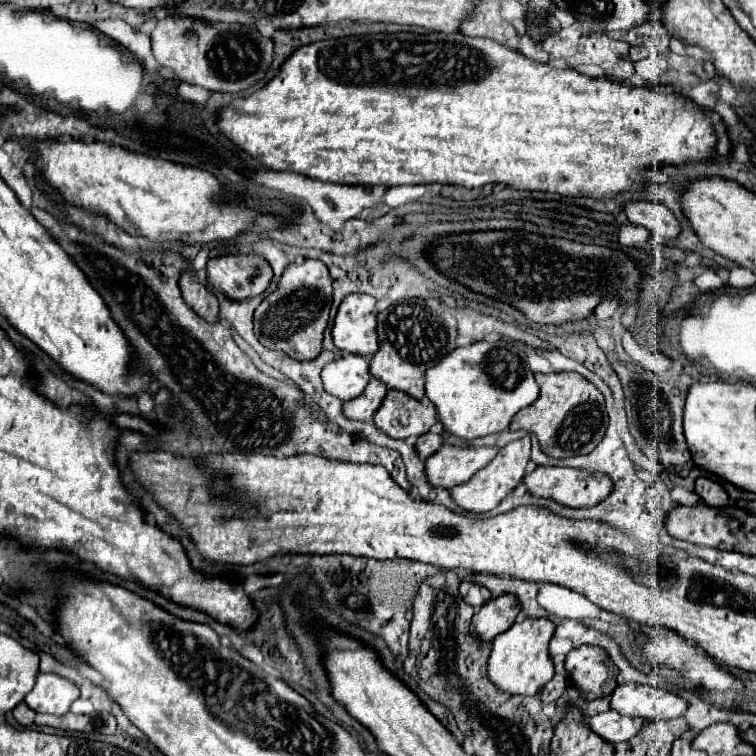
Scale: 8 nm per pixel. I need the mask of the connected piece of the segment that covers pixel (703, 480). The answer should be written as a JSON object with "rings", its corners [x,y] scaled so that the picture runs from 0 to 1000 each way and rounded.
{"rings":[[[926,630],[921,635],[918,648],[926,656],[926,661],[939,672],[958,672],[958,669],[966,667],[966,656],[960,653],[960,648],[950,638],[944,638],[944,635],[934,632],[934,630]]]}

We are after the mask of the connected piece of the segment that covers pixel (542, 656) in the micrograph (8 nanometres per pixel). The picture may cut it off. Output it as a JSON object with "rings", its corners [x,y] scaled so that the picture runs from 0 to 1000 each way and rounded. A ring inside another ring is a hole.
{"rings":[[[688,817],[672,836],[653,844],[651,862],[646,868],[646,899],[672,918],[712,918],[712,913],[733,894],[733,881],[725,868],[725,849],[730,839],[733,825],[722,817]]]}

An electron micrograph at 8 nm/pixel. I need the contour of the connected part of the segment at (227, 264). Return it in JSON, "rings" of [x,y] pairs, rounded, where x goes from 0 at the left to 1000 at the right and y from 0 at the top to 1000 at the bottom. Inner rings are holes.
{"rings":[[[291,339],[275,344],[272,370],[304,397],[325,397],[354,381],[360,354],[344,339]]]}

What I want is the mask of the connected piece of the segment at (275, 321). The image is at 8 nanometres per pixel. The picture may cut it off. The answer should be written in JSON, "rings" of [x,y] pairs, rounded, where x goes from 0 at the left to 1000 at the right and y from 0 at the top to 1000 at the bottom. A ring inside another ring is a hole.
{"rings":[[[421,344],[384,349],[368,381],[354,389],[336,413],[336,442],[354,463],[368,463],[386,476],[415,476],[426,463],[426,439],[431,434],[439,402],[439,368],[434,354]]]}

